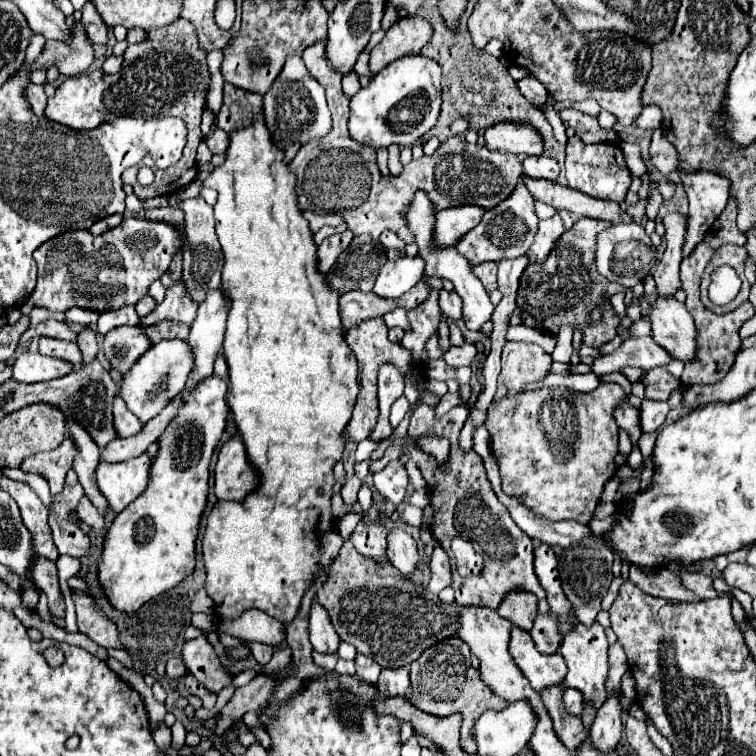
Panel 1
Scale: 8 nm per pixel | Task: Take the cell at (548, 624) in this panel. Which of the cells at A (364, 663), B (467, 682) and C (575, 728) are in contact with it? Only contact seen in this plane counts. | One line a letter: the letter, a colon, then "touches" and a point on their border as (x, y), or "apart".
A: apart
B: apart
C: apart

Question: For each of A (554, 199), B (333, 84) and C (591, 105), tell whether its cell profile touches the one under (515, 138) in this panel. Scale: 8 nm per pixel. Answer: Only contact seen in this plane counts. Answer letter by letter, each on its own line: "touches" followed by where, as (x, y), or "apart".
A: apart
B: touches (504, 151)
C: apart

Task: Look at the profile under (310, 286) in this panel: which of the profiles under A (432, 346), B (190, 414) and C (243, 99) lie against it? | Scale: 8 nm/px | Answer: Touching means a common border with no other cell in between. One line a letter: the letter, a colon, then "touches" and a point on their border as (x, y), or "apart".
A: apart
B: touches (225, 401)
C: touches (249, 123)

